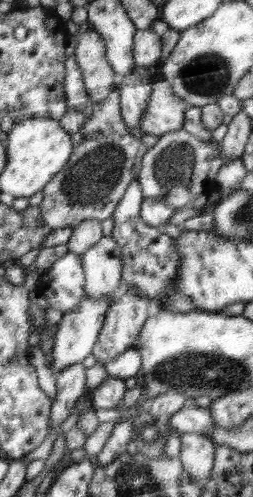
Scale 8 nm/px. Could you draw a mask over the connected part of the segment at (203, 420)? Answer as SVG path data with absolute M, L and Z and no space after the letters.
M197 405L185 406L169 418L169 426L176 434L197 433L201 435L212 434L216 429L216 421L212 411Z

